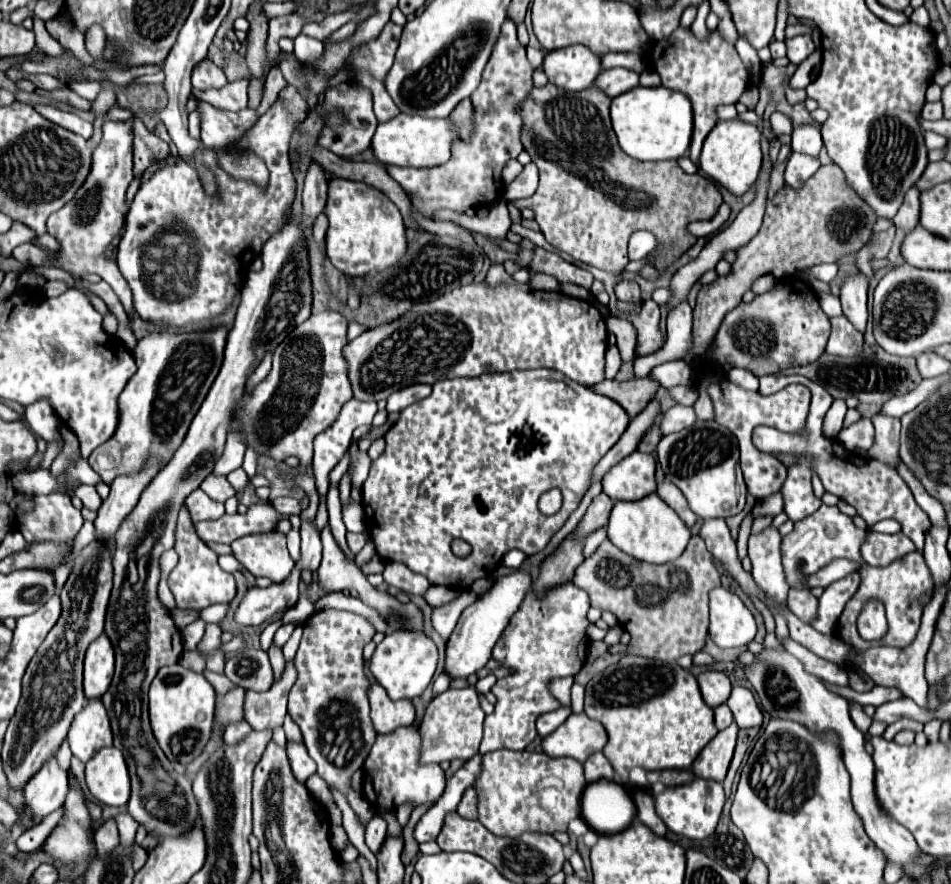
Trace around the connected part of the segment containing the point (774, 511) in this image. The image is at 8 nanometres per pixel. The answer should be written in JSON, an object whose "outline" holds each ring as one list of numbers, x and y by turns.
{"outline":[[777,492,775,496,755,504,753,518,759,518,759,516,777,516,781,510,783,510,783,500,781,500,781,494]]}

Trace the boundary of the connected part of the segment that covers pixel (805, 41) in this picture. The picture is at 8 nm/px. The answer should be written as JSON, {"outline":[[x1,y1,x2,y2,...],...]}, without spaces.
{"outline":[[795,36,791,40,785,40,787,44,787,58,791,60,791,64,799,66,801,62,807,60,807,56,815,50,813,42,809,36]]}

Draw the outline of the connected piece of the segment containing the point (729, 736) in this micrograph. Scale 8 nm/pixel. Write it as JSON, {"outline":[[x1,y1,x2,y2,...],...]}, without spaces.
{"outline":[[731,724,729,728,721,730,697,756,697,760,693,762,693,772,699,778,707,778,707,780,715,780,715,782,723,782,729,762,733,758,733,748,735,748,735,740,737,740,737,732,739,728,735,724]]}

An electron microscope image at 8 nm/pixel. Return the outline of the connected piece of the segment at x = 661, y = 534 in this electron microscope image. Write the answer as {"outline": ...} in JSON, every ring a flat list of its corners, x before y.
{"outline":[[653,492,635,502,615,502,607,526,607,536,617,548,621,548,629,556,643,562,661,564,681,556,691,538,691,530,685,526,679,514,671,506,665,506,665,502]]}

